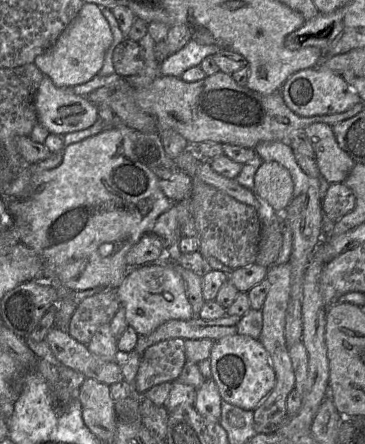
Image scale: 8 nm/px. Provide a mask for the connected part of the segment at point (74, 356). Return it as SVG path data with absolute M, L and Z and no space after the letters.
M52 327L45 337L61 365L108 386L124 381L118 362L105 361L92 354L88 347L73 339L65 329Z

